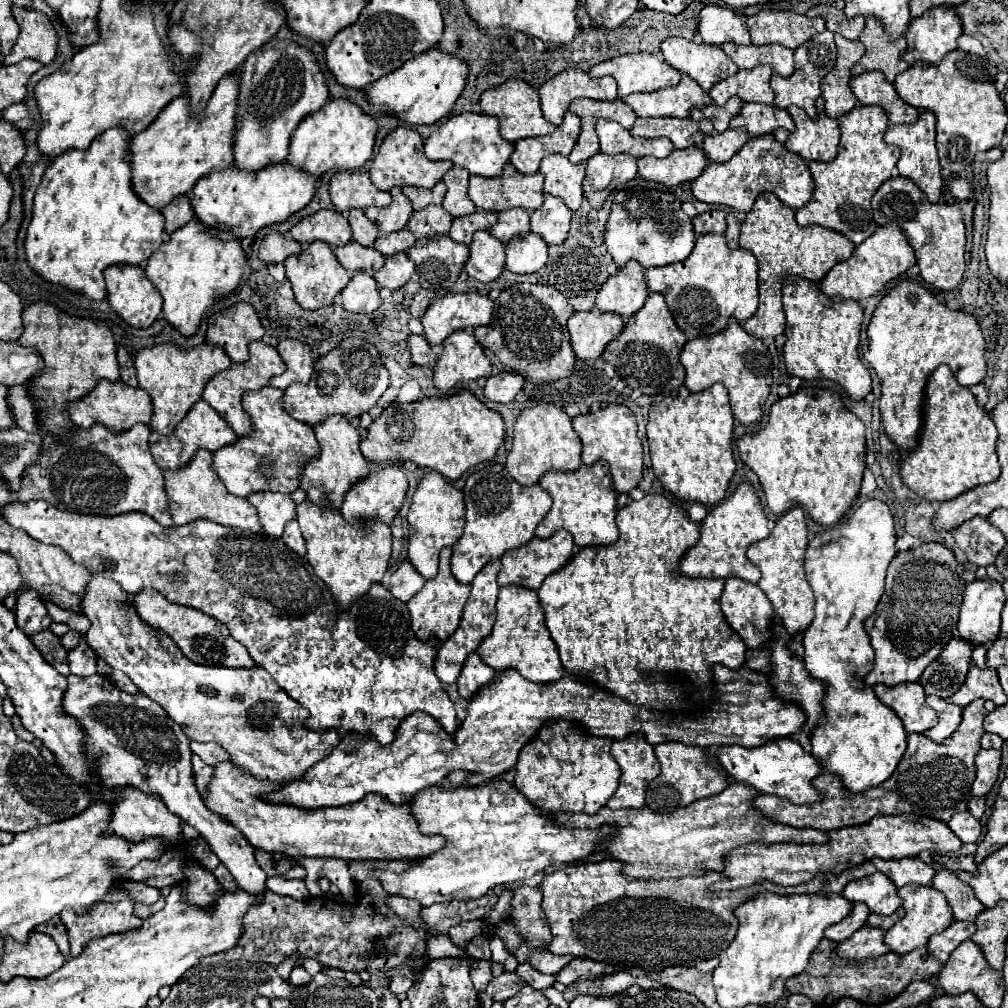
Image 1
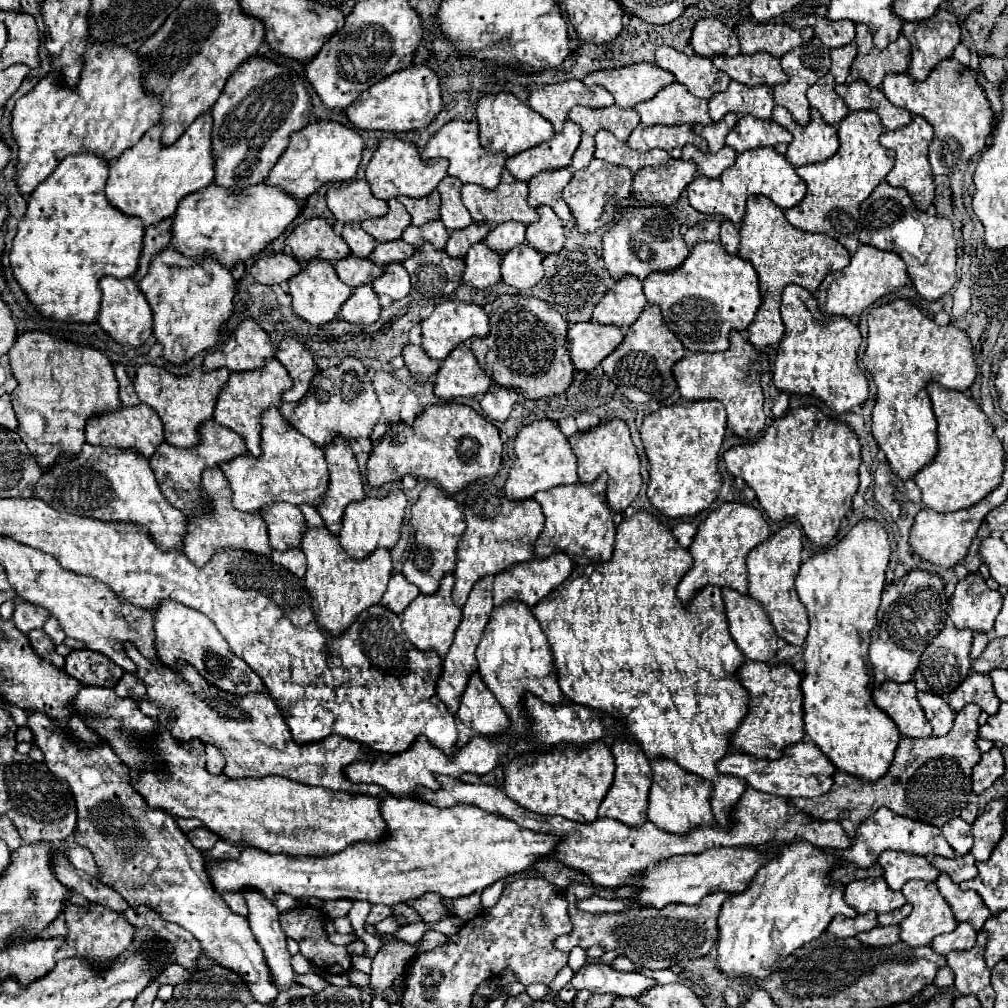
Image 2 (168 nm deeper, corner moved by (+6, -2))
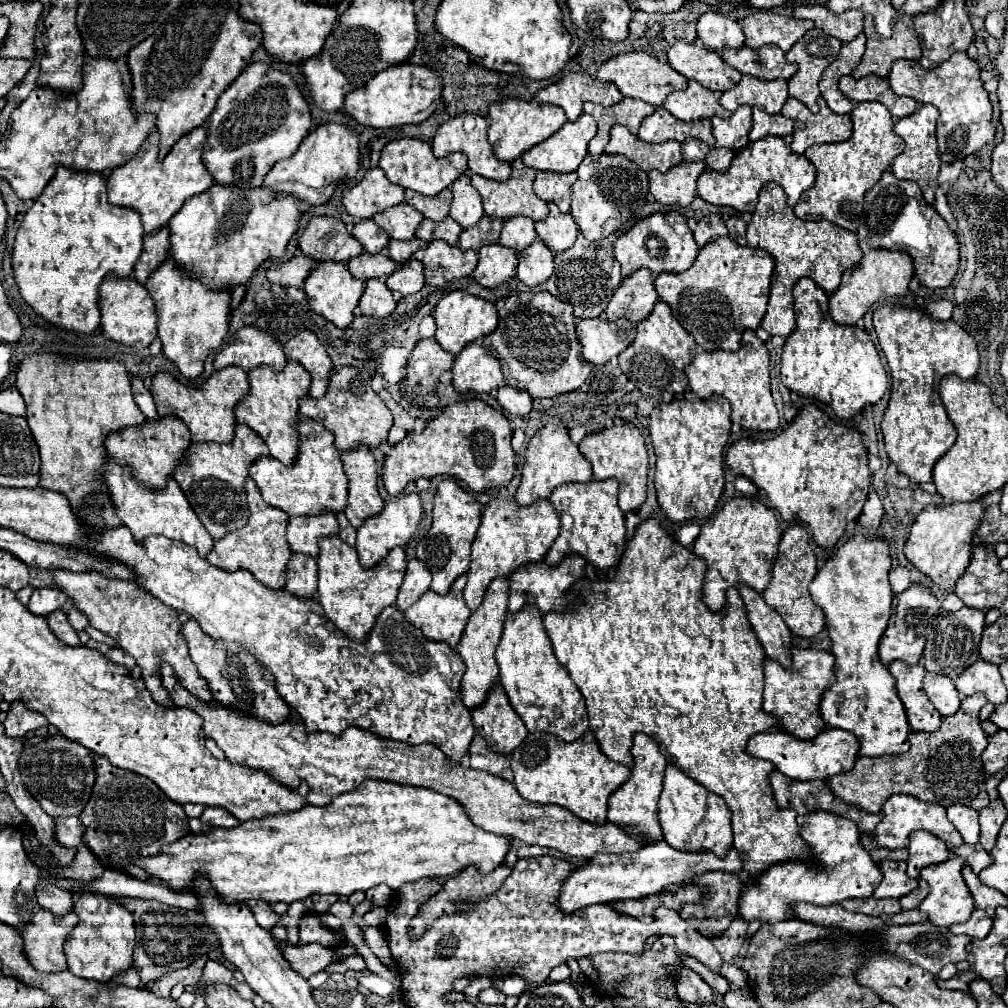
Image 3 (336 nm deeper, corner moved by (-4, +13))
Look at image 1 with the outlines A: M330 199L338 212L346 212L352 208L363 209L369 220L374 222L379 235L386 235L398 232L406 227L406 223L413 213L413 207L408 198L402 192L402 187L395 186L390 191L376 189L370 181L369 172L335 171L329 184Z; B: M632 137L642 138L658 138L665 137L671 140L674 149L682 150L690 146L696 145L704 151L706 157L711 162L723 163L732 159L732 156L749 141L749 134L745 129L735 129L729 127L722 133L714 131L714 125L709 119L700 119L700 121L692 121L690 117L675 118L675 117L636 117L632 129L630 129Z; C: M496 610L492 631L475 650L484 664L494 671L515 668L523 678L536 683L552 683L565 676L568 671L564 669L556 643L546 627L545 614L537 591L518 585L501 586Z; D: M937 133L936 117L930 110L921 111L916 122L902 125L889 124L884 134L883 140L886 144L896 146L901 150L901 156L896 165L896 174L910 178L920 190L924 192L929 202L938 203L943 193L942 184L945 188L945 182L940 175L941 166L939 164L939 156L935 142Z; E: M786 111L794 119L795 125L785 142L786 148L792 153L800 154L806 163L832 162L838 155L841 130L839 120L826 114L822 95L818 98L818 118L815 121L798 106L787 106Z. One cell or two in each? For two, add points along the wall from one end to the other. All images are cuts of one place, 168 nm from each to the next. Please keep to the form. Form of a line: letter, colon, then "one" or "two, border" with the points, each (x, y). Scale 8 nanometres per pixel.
A: two, border (390, 191), (391, 201), (387, 205), (370, 205), (362, 208)
B: two, border (715, 132), (710, 134), (703, 131), (697, 132), (693, 137), (695, 144)
C: one
D: one
E: one

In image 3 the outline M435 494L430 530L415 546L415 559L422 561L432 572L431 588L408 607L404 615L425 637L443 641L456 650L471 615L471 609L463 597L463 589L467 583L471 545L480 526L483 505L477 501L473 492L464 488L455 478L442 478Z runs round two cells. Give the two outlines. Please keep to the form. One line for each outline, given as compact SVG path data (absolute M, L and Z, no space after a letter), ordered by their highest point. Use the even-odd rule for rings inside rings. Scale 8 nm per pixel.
M444 477L436 489L436 495L433 499L432 524L425 538L415 546L416 558L428 566L432 572L431 589L435 593L444 595L448 593L452 582L458 576L466 574L471 563L471 545L476 537L476 530L480 526L480 518L483 505L480 504L473 492L464 488L464 485L457 482L455 478Z
M462 574L452 582L448 593L444 595L435 593L431 588L428 589L416 603L413 603L411 607L404 611L407 621L410 621L411 625L414 625L417 629L420 629L422 634L428 639L443 641L456 650L456 646L458 646L462 632L468 624L468 619L471 615L471 609L468 608L468 604L463 597L463 589L466 583L467 575Z

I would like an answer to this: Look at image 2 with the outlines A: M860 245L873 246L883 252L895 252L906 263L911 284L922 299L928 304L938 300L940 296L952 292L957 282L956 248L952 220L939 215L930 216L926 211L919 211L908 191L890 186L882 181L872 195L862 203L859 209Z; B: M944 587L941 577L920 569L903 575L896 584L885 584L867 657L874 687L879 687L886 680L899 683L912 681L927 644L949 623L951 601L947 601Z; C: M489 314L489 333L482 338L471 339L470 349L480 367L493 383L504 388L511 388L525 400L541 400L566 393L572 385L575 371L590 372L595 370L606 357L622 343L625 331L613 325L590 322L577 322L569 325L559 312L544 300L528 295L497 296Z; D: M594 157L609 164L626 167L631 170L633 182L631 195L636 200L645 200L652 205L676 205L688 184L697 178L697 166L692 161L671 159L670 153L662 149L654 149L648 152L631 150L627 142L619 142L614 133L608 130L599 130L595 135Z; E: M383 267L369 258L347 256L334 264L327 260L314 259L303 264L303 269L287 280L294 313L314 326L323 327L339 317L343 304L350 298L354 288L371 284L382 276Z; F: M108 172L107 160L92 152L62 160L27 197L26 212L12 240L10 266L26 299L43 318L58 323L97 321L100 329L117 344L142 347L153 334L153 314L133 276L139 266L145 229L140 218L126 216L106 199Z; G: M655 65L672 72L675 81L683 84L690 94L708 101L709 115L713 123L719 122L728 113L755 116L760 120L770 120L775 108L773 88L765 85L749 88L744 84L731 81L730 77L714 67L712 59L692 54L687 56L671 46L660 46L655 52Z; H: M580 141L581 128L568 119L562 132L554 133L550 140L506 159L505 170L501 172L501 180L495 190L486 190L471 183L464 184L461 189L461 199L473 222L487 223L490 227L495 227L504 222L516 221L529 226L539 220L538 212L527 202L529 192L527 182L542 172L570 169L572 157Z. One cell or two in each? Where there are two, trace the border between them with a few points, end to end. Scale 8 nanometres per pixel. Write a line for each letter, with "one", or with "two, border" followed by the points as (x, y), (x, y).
A: one
B: one
C: two, border (569, 325), (565, 336), (566, 346), (571, 364), (575, 370)
D: two, border (670, 158), (662, 165), (642, 167), (633, 175)
E: two, border (334, 264), (334, 271), (338, 277), (353, 288)
F: two, border (132, 277), (121, 278), (105, 275), (98, 282), (100, 301), (95, 317), (96, 320)
G: two, border (730, 80), (725, 89), (706, 100)
H: two, border (506, 168), (511, 175), (526, 183)

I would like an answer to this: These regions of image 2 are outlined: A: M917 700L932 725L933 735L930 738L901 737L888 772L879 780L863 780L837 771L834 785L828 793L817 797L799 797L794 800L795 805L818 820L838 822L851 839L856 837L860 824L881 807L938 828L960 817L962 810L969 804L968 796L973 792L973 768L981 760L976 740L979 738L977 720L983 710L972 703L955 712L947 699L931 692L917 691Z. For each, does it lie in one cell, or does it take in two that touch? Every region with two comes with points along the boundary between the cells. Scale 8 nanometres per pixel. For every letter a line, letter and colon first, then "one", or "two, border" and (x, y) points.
A: two, border (956, 712), (952, 725), (945, 734), (939, 736), (932, 735)

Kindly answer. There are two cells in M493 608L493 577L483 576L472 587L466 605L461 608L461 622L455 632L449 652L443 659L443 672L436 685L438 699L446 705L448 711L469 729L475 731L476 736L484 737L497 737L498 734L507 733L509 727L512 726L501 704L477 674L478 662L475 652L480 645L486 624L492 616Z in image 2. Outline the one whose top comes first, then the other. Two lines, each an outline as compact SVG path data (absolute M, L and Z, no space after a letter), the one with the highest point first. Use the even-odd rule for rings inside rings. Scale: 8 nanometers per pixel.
M483 576L470 591L466 605L461 608L462 616L460 625L454 635L454 640L449 648L448 654L443 659L442 675L436 685L438 699L446 705L448 711L455 716L459 710L459 700L462 698L463 691L466 691L471 676L478 671L478 662L475 652L480 645L480 641L488 624L493 611L493 577Z
M477 673L471 676L463 691L456 717L475 731L476 736L497 737L512 726L501 704Z

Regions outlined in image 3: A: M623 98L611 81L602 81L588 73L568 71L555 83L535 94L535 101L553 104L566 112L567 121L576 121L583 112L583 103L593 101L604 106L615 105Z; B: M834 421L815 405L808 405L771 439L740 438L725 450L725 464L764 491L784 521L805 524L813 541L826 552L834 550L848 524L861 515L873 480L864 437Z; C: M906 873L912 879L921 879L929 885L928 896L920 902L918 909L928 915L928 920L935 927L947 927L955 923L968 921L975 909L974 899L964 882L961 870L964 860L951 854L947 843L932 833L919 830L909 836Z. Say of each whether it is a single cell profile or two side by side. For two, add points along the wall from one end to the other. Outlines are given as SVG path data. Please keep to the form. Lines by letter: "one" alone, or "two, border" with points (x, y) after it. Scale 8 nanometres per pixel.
A: one
B: one
C: two, border (952, 855), (941, 862), (925, 866), (920, 871), (919, 878)

